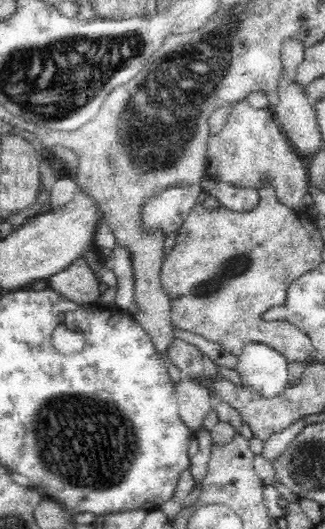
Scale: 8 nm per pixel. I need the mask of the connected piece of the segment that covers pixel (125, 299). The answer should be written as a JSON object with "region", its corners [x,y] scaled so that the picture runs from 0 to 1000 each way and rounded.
{"region":[[[357,463],[345,482],[326,490],[326,505],[363,524],[363,554],[357,554],[357,584],[375,595],[394,595],[394,580],[412,569],[412,516],[400,474]]]}

